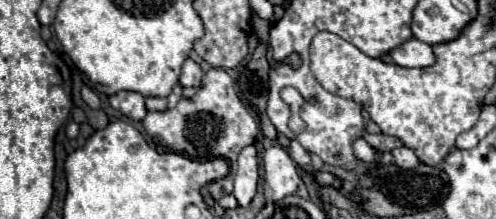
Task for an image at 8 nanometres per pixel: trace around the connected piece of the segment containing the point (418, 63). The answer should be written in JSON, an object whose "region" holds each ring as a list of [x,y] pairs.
{"region":[[[408,39],[390,51],[390,57],[400,67],[426,67],[434,63],[434,53],[428,43]]]}

